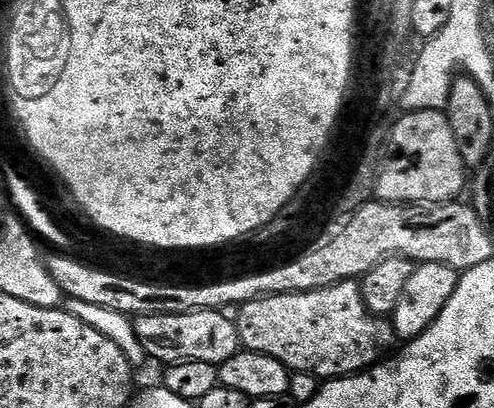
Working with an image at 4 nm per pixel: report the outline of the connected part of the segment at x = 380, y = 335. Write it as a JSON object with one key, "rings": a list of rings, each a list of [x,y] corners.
{"rings":[[[356,282],[336,283],[330,287],[324,287],[318,291],[304,291],[303,293],[287,293],[286,295],[264,295],[261,299],[253,299],[250,303],[241,304],[241,312],[236,323],[241,338],[241,346],[244,350],[255,353],[267,353],[267,357],[275,357],[275,361],[283,361],[283,365],[293,373],[307,373],[313,375],[319,381],[342,379],[345,375],[360,375],[362,371],[369,370],[374,363],[382,358],[381,355],[392,343],[395,343],[392,322],[388,318],[373,315],[367,309],[367,305],[361,296],[361,288]]]}

